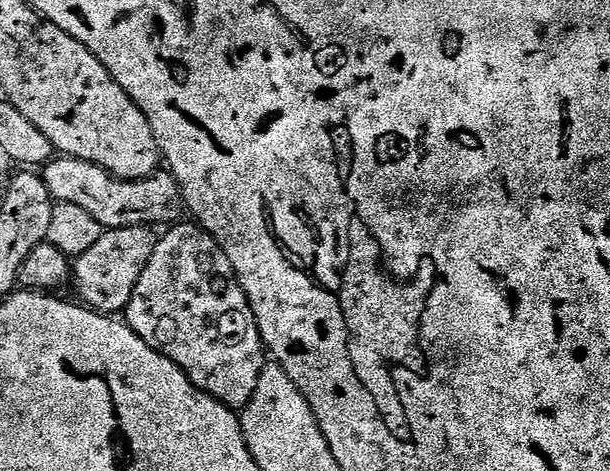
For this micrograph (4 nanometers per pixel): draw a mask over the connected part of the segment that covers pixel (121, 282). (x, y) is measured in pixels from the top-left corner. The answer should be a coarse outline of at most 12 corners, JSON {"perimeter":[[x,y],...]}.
{"perimeter":[[146,226],[108,230],[74,259],[82,301],[126,311],[155,251]]}

